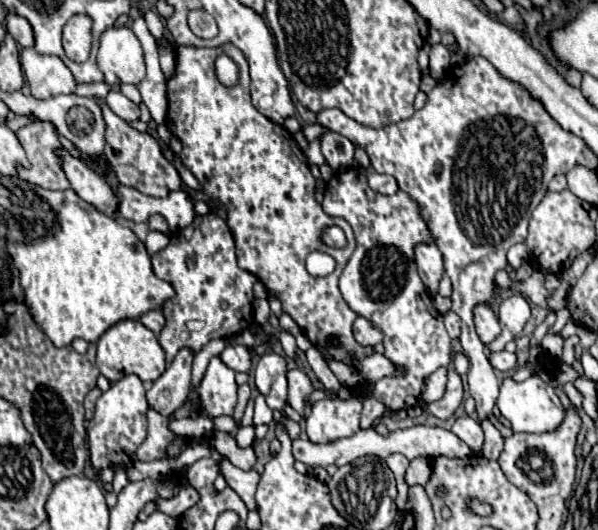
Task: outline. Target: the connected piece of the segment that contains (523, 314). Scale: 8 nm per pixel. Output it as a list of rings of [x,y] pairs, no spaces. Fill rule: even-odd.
[[[509,294],[501,306],[499,306],[499,322],[501,322],[501,334],[489,344],[489,350],[503,350],[503,346],[513,340],[517,334],[521,334],[525,322],[529,320],[529,302],[521,294]]]

